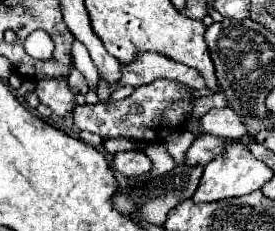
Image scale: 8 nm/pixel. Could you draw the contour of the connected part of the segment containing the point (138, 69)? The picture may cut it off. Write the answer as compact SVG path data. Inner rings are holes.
M152 51L138 53L134 57L134 61L122 65L120 73L122 73L122 77L116 83L108 83L104 77L98 79L98 97L102 101L108 99L120 87L146 85L158 77L172 77L176 81L190 85L190 87L206 89L206 81L202 75L198 75L196 69L186 67L186 65L182 65L162 53L152 53Z

